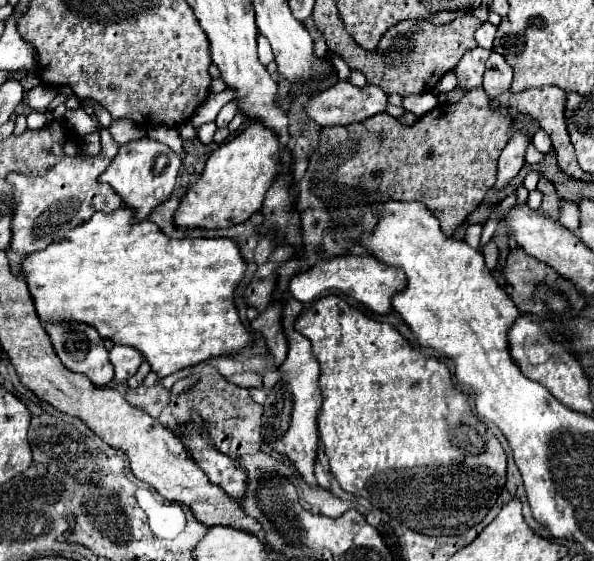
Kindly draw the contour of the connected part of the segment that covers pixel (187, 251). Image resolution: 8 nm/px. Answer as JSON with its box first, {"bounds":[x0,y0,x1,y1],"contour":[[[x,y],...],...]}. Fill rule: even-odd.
{"bounds":[20,207,252,383],"contour":[[[120,207],[112,213],[94,213],[90,221],[78,225],[76,229],[72,229],[70,233],[66,233],[66,237],[62,241],[50,243],[46,251],[38,251],[32,255],[26,255],[20,263],[20,271],[28,283],[28,289],[32,293],[32,299],[36,303],[36,311],[38,317],[42,319],[42,323],[46,321],[82,321],[86,325],[96,327],[96,331],[100,333],[102,339],[110,339],[116,345],[128,345],[134,347],[142,353],[142,357],[152,365],[152,371],[158,375],[158,383],[162,381],[162,377],[176,373],[184,367],[196,367],[198,363],[216,357],[216,355],[224,355],[224,353],[238,353],[240,349],[244,349],[250,341],[252,335],[244,329],[244,325],[238,319],[238,311],[234,305],[234,289],[240,283],[244,271],[246,271],[246,263],[240,255],[238,245],[232,239],[176,239],[172,241],[170,237],[166,237],[150,219],[144,219],[142,223],[134,223],[134,211],[128,207]]]}

